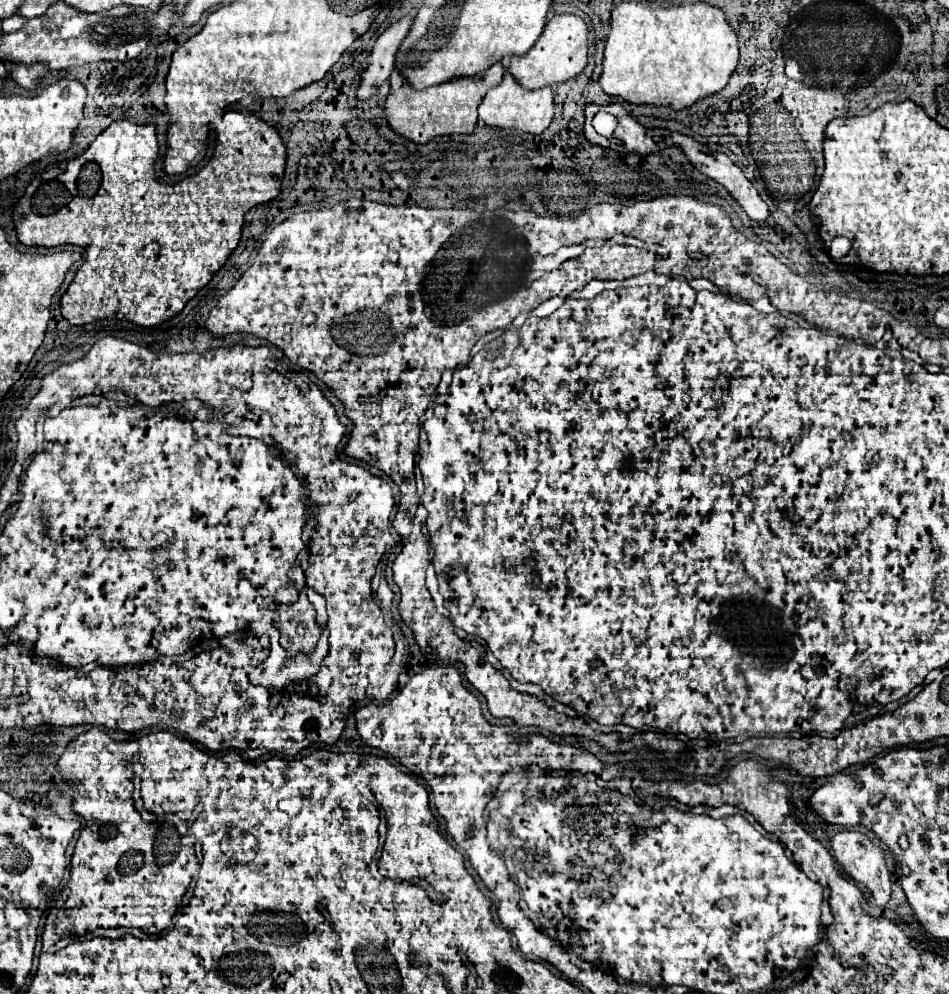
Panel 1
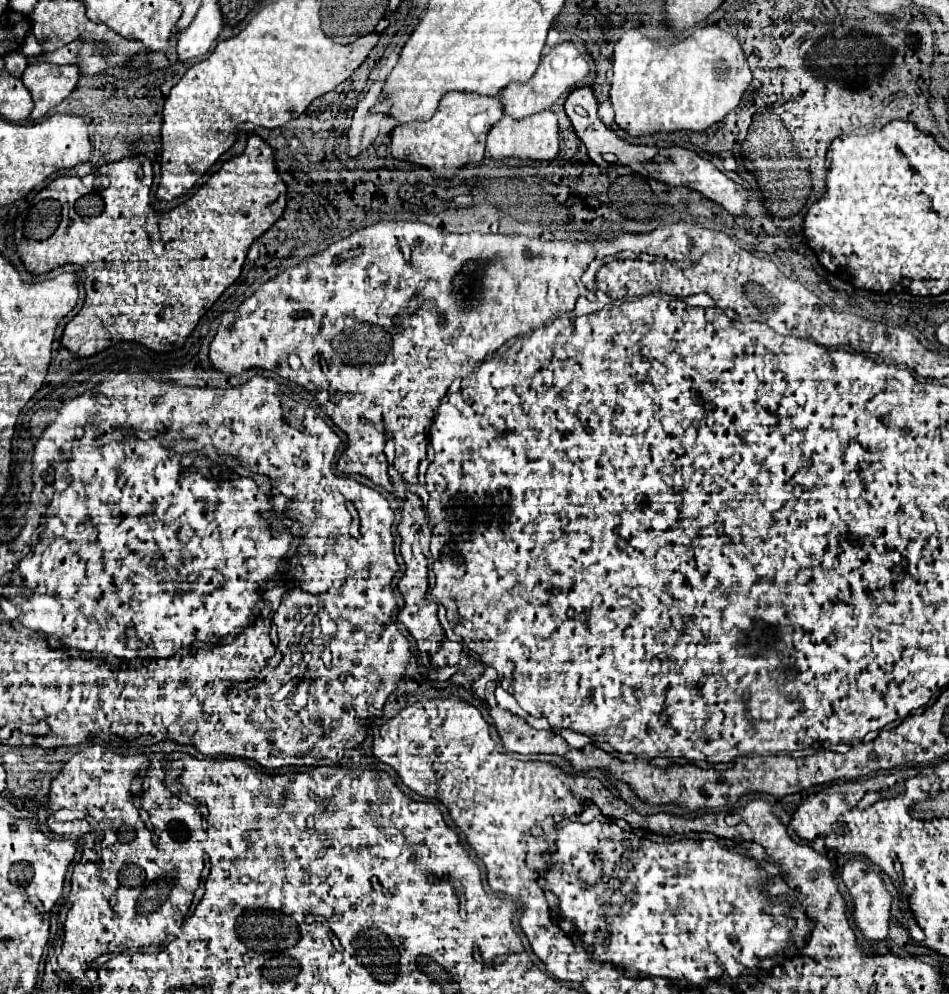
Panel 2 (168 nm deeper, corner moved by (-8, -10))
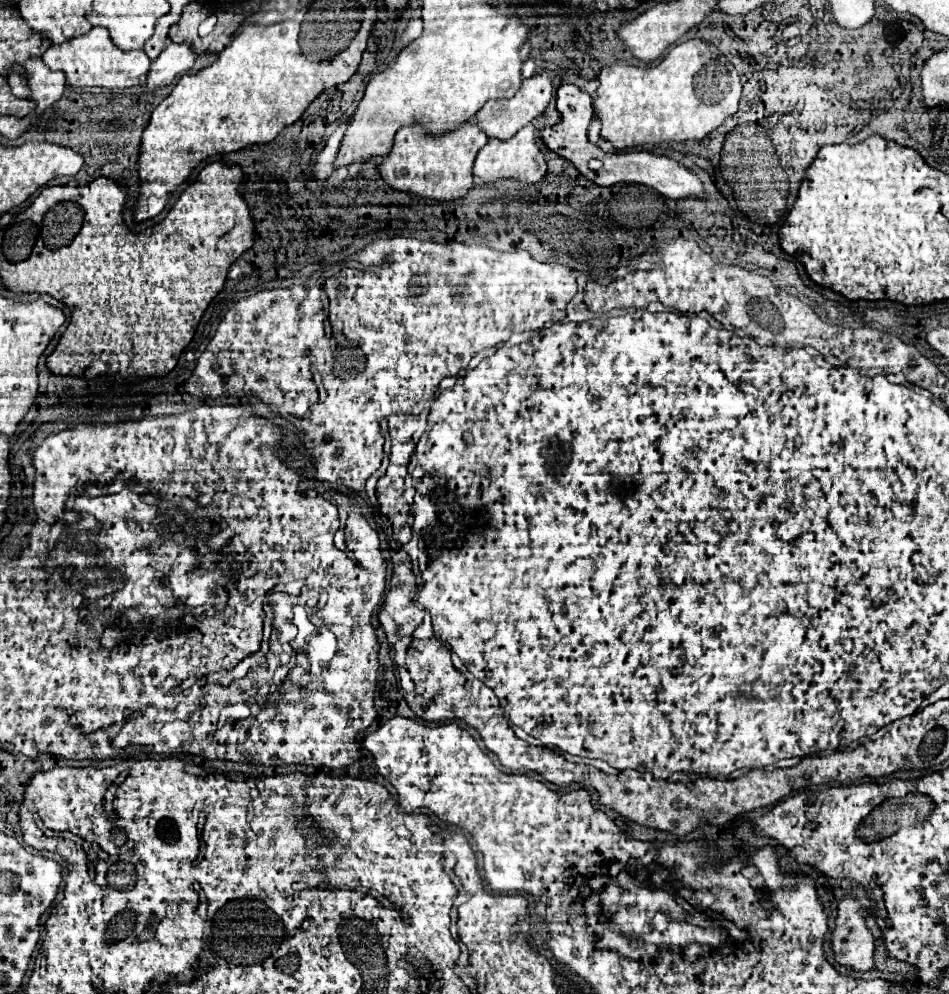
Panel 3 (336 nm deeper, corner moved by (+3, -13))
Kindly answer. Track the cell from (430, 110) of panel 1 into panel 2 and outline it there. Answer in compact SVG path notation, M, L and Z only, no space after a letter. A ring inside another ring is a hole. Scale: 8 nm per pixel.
M447 93L429 121L397 125L391 133L391 155L401 161L431 169L435 177L453 179L453 171L485 157L489 129L503 117L499 97L481 97L477 93Z

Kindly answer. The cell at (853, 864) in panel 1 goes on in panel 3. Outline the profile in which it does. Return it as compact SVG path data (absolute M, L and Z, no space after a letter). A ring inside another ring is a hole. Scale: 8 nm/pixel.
M844 894L838 902L836 928L832 932L832 948L836 960L854 970L870 970L874 966L874 936L864 920L864 906L852 894Z

